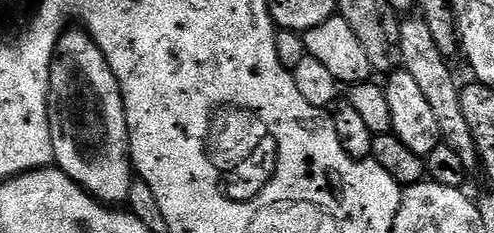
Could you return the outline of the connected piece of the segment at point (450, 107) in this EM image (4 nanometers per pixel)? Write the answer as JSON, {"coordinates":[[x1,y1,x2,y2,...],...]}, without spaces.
{"coordinates":[[419,16,405,17,400,24,400,66,410,72,426,95,430,109,434,117,438,119,438,132,441,143,448,145,461,157,462,164,468,172,474,171,478,166,478,155,474,136,470,132,470,124,466,124,466,116,462,116,462,104,460,103,460,86,448,67,449,59,434,44,434,36,430,28,426,28,426,20]]}

